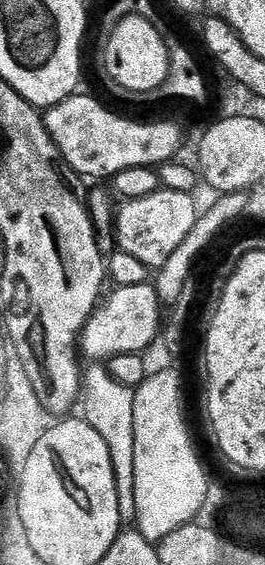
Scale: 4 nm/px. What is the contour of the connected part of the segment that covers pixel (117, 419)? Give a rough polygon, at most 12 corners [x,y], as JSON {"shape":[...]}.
{"shape":[[83,372],[83,420],[112,457],[123,524],[135,517],[134,390]]}

